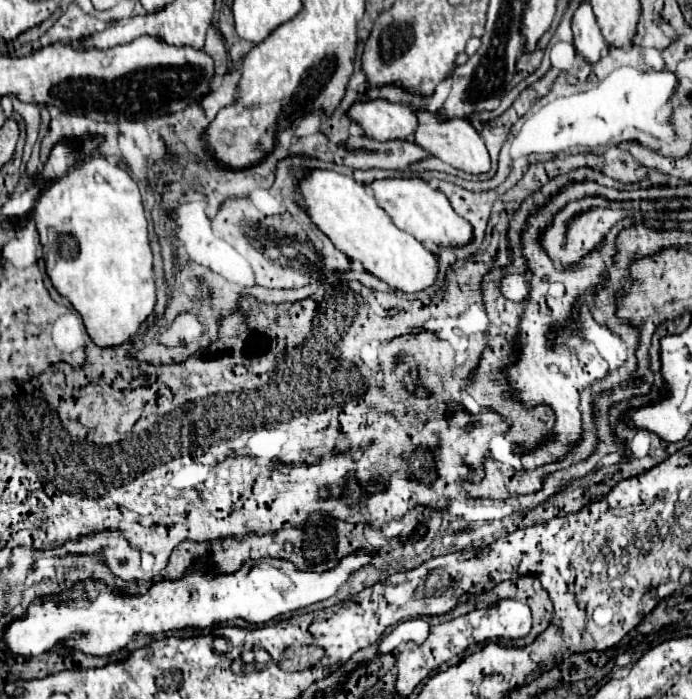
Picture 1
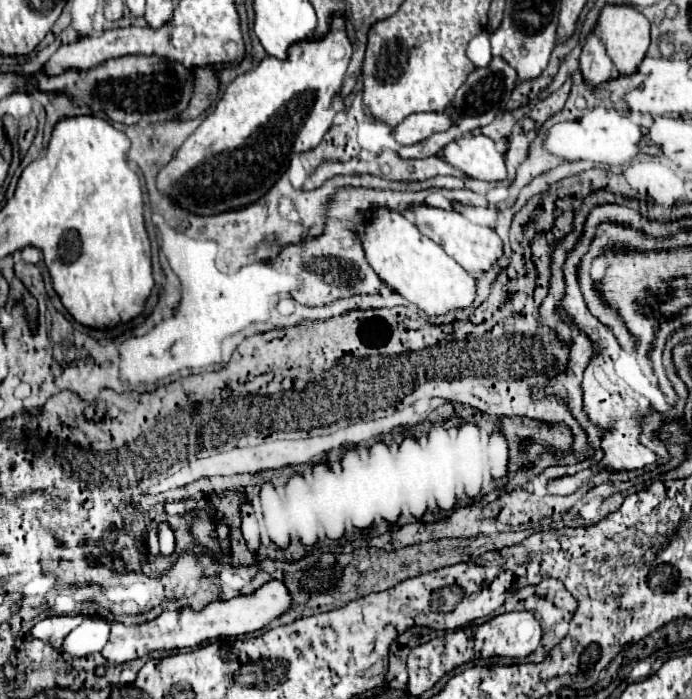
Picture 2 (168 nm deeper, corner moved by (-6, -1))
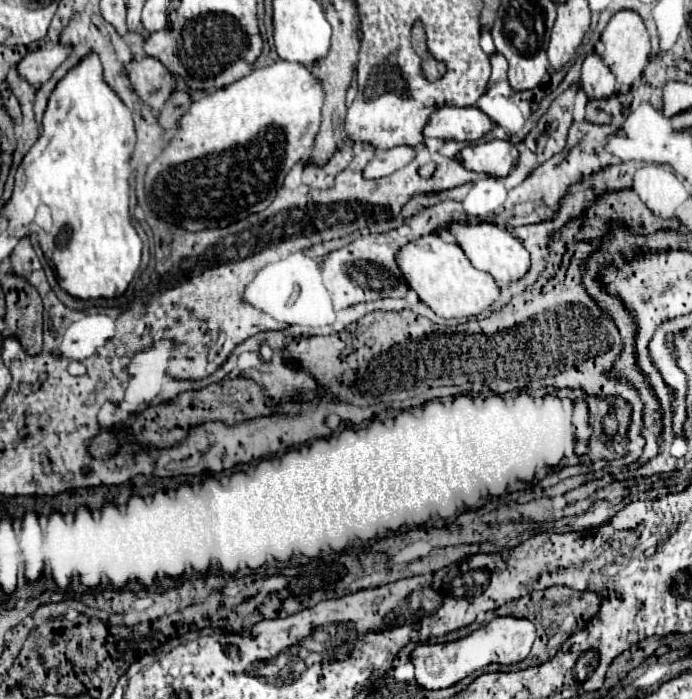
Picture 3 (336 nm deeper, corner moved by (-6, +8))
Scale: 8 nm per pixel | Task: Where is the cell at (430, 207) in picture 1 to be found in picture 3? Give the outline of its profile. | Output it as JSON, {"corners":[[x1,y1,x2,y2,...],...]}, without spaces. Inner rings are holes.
{"corners":[[451,221,445,225,445,231,453,235,457,245,463,249,465,257,473,263,475,269,487,271,493,275,493,279,499,285,505,285,509,281,519,279,529,269,529,253,523,249,523,245,513,237,511,231,499,229,493,223,477,223,477,225,465,225]]}

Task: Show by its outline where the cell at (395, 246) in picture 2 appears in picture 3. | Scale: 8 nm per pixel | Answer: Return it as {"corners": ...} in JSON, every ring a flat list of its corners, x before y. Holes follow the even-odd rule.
{"corners":[[433,231,429,235,409,241,407,245,395,251,395,261,397,261,399,271,403,271,407,285,439,317,445,317,445,319,471,317,471,315,481,313,499,297,499,287,489,273,475,269,467,261,459,245,445,237,446,232]]}

